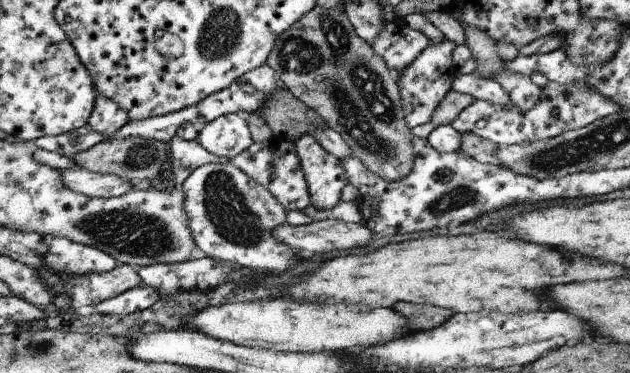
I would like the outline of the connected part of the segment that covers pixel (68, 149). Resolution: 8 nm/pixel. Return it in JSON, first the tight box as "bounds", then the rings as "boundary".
{"bounds":[31,124,107,159],"boundary":[[[87,124],[75,131],[68,131],[55,137],[39,137],[39,139],[32,141],[31,144],[35,148],[57,152],[63,156],[75,159],[75,155],[79,155],[82,151],[87,151],[96,143],[105,140],[107,140],[105,135],[99,135],[97,131],[93,131],[89,124]]]}

